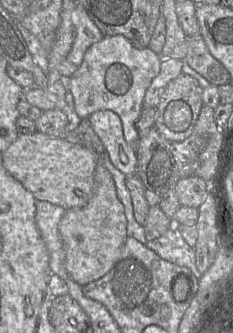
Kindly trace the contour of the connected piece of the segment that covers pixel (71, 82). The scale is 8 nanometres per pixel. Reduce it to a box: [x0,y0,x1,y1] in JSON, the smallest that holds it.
[66,35,161,152]

